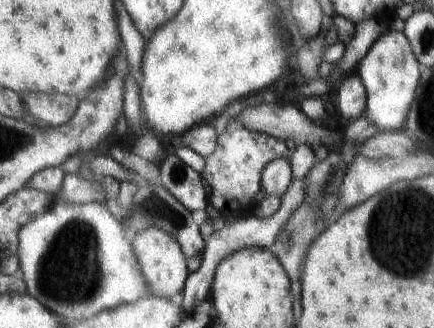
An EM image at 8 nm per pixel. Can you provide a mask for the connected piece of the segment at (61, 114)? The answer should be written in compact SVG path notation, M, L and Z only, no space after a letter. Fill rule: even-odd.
M19 94L26 112L38 119L40 124L59 126L67 124L79 108L80 98L67 94Z

